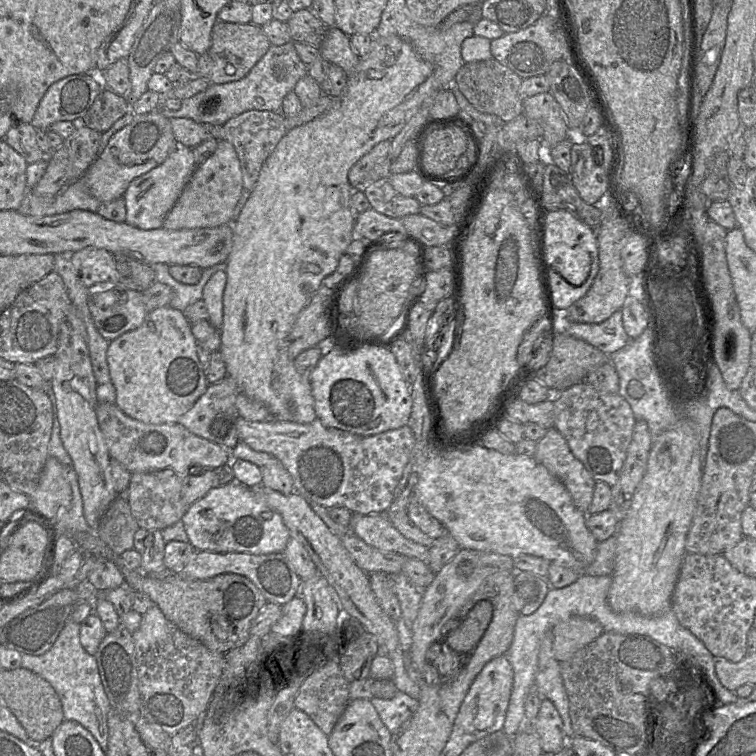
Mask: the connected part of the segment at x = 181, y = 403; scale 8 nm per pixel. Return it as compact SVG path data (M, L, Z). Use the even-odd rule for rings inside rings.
M164 306L148 312L143 324L137 329L126 332L109 342L107 362L111 381L116 389L115 404L127 416L146 424L178 423L179 418L190 410L198 398L206 391L209 384L207 382L204 367L202 366L197 354L197 341L191 332L191 324L192 323L185 316L184 312L171 308L170 306Z

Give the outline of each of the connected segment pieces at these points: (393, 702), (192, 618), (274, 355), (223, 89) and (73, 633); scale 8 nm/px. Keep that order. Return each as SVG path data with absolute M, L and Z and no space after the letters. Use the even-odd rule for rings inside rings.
M398 691L393 698L370 699L376 709L381 721L389 732L394 735L398 733L418 708L418 700Z
M121 557L114 562L121 570L125 584L135 592L147 594L163 612L165 617L175 624L182 632L202 643L208 650L218 654L226 654L232 649L241 647L249 639L251 622L267 604L266 598L254 583L243 575L224 573L209 579L187 579L182 576L166 576L156 578L141 570L130 570Z
M396 35L388 37L373 36L369 53L359 59L353 73L347 76L346 88L338 98L334 98L333 106L316 119L288 130L281 138L273 152L264 162L248 200L237 219L233 221L233 244L225 262L227 282L223 294L223 323L219 329L220 353L226 365L226 376L235 380L242 394L265 405L271 415L271 419L308 424L317 418L310 382L297 372L294 366L294 359L289 357L287 353L287 337L299 313L310 303L312 297L321 287L322 280L336 270L341 255L345 253L348 245L356 237L354 232L356 213L350 205L353 188L348 180L349 170L379 142L391 140L395 137L411 115L418 110L422 102L434 91L440 89L448 88L434 87L433 67L416 53L410 43ZM288 399L293 399L297 403L295 412L290 412L287 409Z
M290 41L281 46L271 45L245 77L224 84L210 84L203 92L182 100L179 110L169 110L161 105L158 109L168 119L189 118L197 123L214 126L221 126L229 119L249 110L280 112L284 97L308 74L308 67L297 54L294 43ZM207 98L209 106L206 111L214 111L202 113L200 105Z
M70 618L51 649L39 656L22 654L21 667L51 684L61 701L64 720L75 721L86 728L106 755L107 718L111 706L101 682L95 656L86 652L80 643L80 624Z

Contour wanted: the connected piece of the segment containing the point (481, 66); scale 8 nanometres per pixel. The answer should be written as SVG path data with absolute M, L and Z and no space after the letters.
M493 57L488 60L464 63L454 79L461 93L478 111L496 115L504 123L510 122L522 113L523 100L518 95L522 78Z

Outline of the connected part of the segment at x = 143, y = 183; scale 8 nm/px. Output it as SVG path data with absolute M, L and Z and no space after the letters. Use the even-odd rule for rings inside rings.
M178 145L161 164L133 179L123 195L125 222L143 230L162 227L165 217L177 202L196 167L193 149Z

